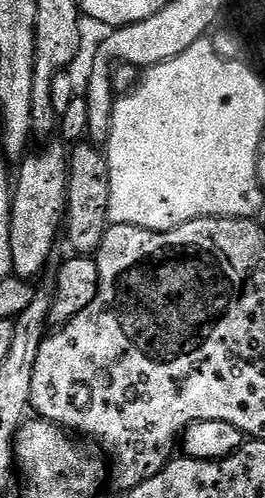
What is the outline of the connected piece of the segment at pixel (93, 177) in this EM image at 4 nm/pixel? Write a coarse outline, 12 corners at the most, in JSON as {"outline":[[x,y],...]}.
{"outline":[[91,142],[69,152],[65,236],[95,252],[107,227],[107,156]]}

